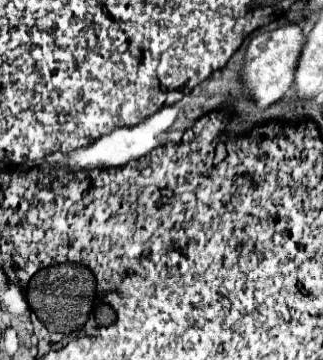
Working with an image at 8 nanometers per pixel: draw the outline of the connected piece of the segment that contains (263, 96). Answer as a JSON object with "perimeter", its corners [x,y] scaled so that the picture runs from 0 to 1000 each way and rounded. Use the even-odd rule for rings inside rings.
{"perimeter":[[[913,61],[876,67],[858,83],[783,100],[783,111],[765,128],[765,161],[746,194],[746,222],[765,239],[765,261],[777,261],[802,294],[820,300],[870,278],[895,256],[913,217],[913,194],[926,183],[938,128],[944,128],[944,89]]]}

